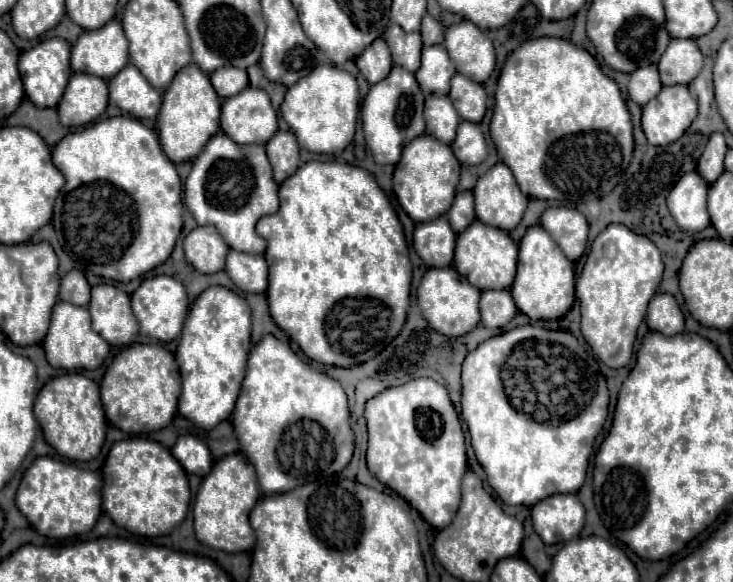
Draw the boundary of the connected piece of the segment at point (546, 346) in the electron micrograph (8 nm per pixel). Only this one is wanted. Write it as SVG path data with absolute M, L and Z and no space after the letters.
M531 325L515 327L483 341L463 363L461 415L467 421L471 447L487 473L489 485L507 505L533 507L533 503L555 493L577 493L585 483L589 455L607 419L607 407L605 377L597 361L569 331L549 331Z

